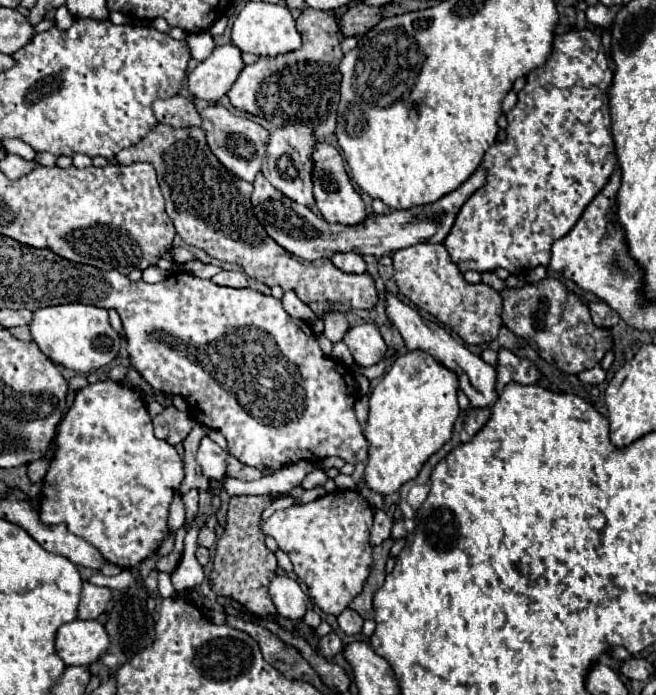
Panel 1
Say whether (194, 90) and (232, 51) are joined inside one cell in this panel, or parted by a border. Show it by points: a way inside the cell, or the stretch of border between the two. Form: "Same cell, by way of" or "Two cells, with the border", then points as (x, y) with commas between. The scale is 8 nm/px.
Same cell, by way of (192, 82)

